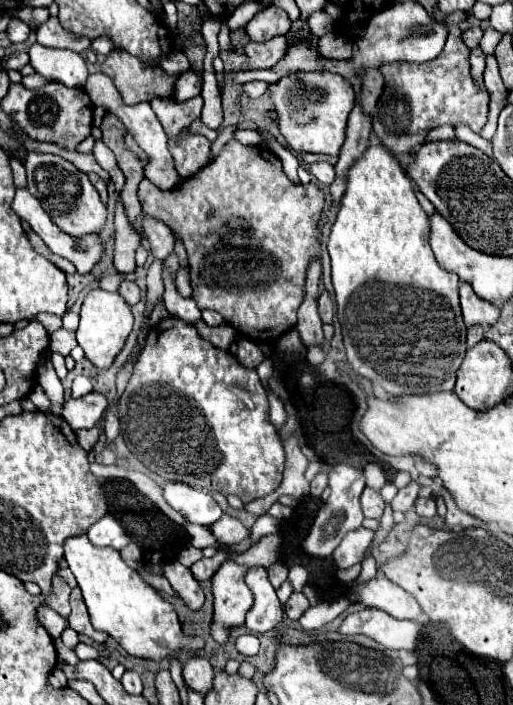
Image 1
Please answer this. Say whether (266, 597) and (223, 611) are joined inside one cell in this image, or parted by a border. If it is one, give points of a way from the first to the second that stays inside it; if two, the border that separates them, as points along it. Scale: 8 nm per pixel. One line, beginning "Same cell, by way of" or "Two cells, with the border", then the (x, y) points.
Two cells, with the border (244, 628), (246, 615), (254, 604), (254, 594), (245, 580), (248, 571), (252, 567)

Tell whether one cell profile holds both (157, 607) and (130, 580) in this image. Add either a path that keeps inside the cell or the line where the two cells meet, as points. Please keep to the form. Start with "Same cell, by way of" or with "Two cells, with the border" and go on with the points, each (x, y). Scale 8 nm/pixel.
Same cell, by way of (139, 598)

